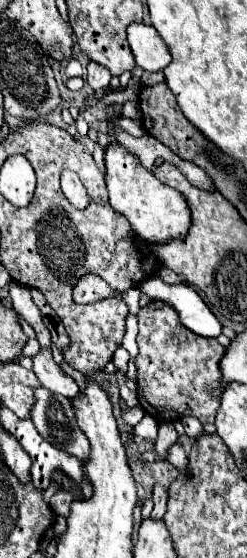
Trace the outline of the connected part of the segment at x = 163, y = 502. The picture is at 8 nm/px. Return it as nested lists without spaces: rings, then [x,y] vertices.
[[[163,485],[153,487],[153,503],[155,503],[155,507],[153,507],[151,515],[161,519],[165,515],[165,509],[167,509],[167,489]]]

